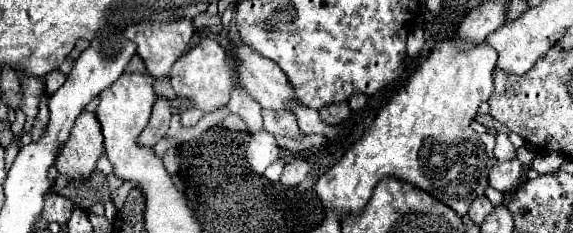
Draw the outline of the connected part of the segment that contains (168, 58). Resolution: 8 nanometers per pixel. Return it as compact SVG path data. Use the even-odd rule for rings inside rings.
M176 20L168 24L134 24L124 30L124 36L136 44L136 52L144 60L148 74L154 78L166 78L172 64L188 48L194 26L190 20Z

